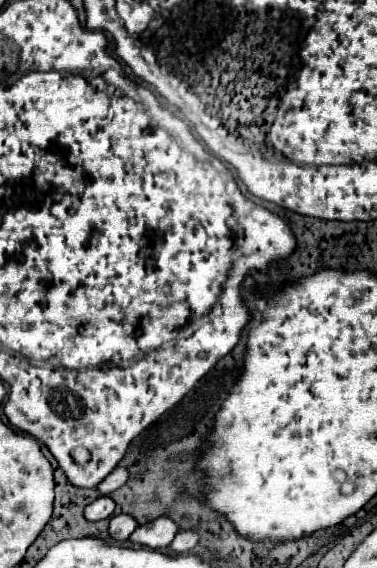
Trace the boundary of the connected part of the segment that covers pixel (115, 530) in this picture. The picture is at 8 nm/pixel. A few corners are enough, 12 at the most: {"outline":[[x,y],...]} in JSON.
{"outline":[[119,514],[109,522],[109,536],[123,542],[131,536],[137,522]]}

